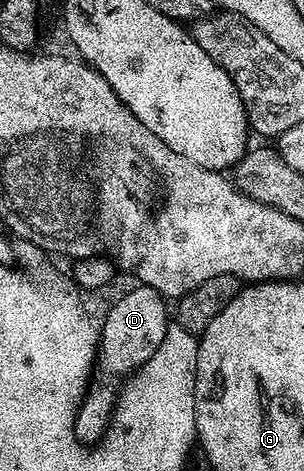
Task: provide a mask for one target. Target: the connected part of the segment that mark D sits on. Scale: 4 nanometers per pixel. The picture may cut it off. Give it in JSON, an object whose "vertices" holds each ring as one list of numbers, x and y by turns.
{"vertices":[[142,284,134,285,133,290,123,295,107,312,104,322,101,322,98,335,97,372,111,380,117,376,127,378,146,364,155,350,159,348,166,332,171,327,171,318,167,316,166,299,158,294,153,287]]}

